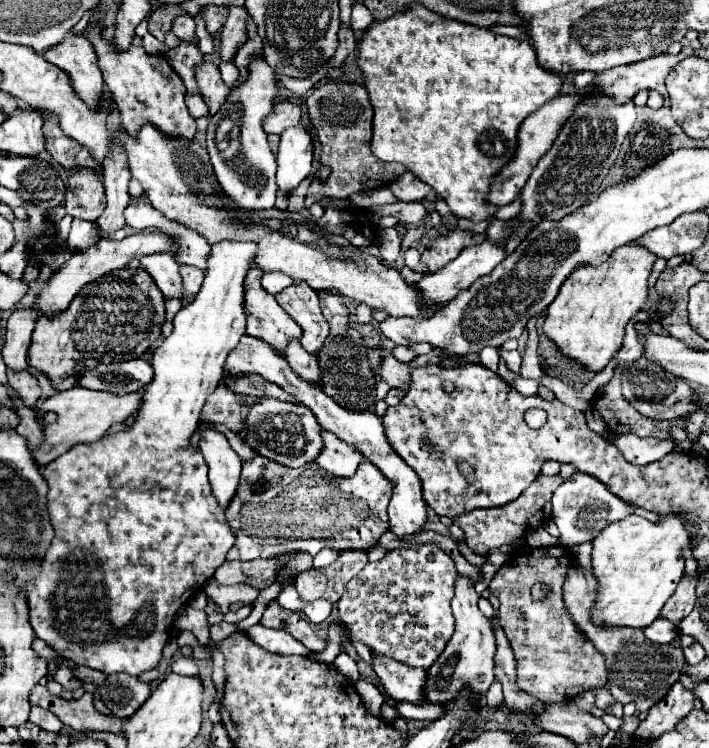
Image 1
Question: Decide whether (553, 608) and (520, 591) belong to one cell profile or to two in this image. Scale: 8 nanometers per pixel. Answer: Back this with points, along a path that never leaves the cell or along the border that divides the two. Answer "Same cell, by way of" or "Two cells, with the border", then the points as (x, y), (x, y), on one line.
Same cell, by way of (533, 610)

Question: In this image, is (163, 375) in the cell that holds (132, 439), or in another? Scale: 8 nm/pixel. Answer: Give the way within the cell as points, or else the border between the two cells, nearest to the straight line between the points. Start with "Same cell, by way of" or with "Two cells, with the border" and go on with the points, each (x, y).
Same cell, by way of (154, 408)

